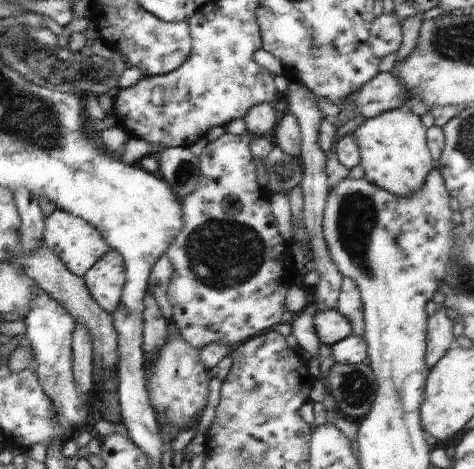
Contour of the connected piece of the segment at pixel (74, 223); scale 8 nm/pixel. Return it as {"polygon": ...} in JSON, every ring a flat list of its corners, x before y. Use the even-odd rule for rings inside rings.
{"polygon":[[56,209,45,220,44,244,72,274,83,277,89,271,89,268,92,268,93,264,96,264,97,260,100,260,110,250,99,232,77,216]]}

